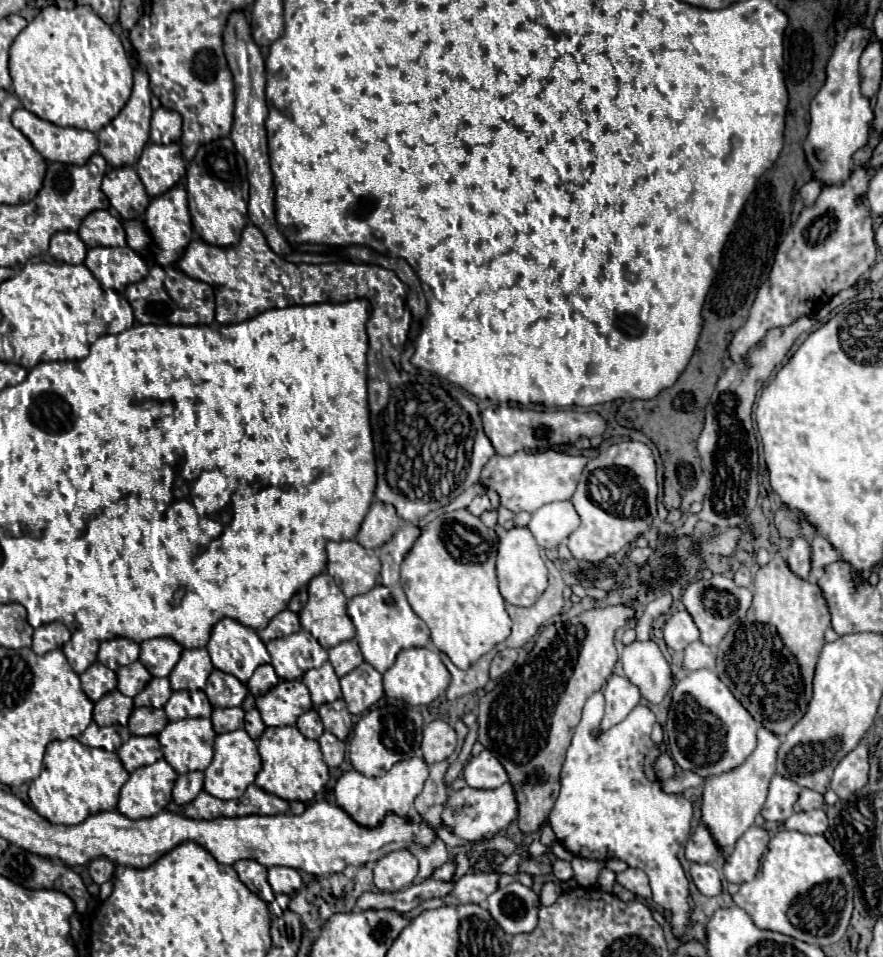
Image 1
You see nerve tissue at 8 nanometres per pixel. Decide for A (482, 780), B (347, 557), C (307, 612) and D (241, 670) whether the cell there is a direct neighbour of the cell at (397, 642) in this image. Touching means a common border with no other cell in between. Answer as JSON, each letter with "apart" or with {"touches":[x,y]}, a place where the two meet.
{"A":"apart","B":{"touches":[363,593]},"C":{"touches":[350,619]},"D":"apart"}

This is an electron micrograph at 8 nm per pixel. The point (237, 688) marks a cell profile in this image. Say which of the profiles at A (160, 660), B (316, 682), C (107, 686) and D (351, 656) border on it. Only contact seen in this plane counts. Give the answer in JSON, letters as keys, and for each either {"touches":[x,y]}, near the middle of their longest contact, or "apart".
{"A":"apart","B":"apart","C":"apart","D":"apart"}

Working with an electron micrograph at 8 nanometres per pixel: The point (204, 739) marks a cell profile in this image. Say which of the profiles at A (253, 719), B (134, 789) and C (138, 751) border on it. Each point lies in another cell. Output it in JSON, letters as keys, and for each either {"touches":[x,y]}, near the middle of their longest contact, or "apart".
{"A":"apart","B":{"touches":[171,766]},"C":{"touches":[160,746]}}

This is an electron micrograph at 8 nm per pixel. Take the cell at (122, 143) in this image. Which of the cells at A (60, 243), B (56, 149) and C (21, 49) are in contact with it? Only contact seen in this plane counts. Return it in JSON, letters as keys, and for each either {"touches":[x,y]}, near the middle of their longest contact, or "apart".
{"A":"apart","B":{"touches":[97,141]},"C":{"touches":[125,102]}}

